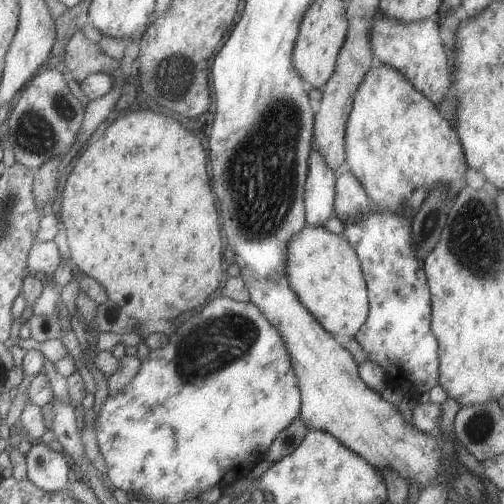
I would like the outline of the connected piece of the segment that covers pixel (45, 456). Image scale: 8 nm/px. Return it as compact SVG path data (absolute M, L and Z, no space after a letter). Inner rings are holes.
M32 443L32 448L26 455L26 463L28 478L39 488L56 492L70 486L74 463L70 462L67 454L52 450L46 443Z

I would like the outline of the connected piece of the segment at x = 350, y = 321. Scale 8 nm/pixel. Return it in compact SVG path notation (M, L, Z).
M305 226L289 238L286 278L299 303L333 336L354 337L368 316L368 293L360 263L351 246L340 235L321 227Z

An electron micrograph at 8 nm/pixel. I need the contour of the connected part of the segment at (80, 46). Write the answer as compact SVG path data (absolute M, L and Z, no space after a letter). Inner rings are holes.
M83 29L78 31L69 42L66 49L66 66L69 74L78 84L91 73L104 73L107 75L117 72L120 68L120 60L106 56L97 44L87 40L83 35Z

